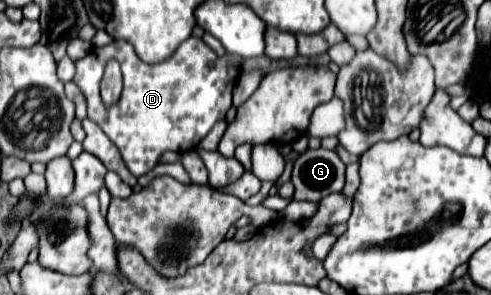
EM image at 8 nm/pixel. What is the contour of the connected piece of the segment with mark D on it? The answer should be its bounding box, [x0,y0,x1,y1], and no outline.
[74,37,242,177]

